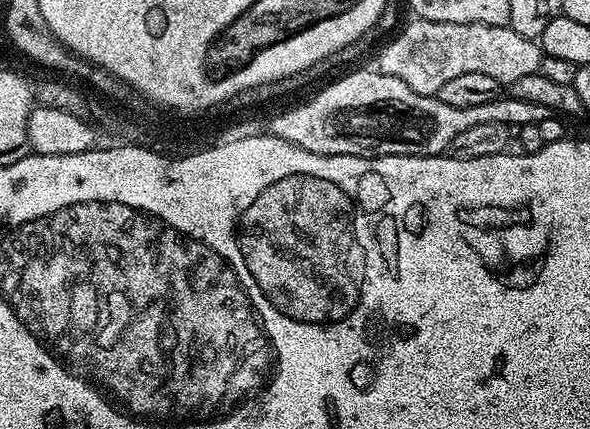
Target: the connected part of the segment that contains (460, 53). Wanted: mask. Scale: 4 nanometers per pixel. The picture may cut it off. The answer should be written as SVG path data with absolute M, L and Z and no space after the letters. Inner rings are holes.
M418 18L412 21L412 24L396 40L391 40L384 46L377 68L380 72L401 78L405 86L417 90L417 94L422 96L436 95L441 90L441 86L449 82L449 78L457 78L460 74L489 74L497 78L501 86L510 86L517 82L517 78L525 78L529 74L540 71L540 45L535 40L517 34L510 26L502 28L484 24L454 24Z

